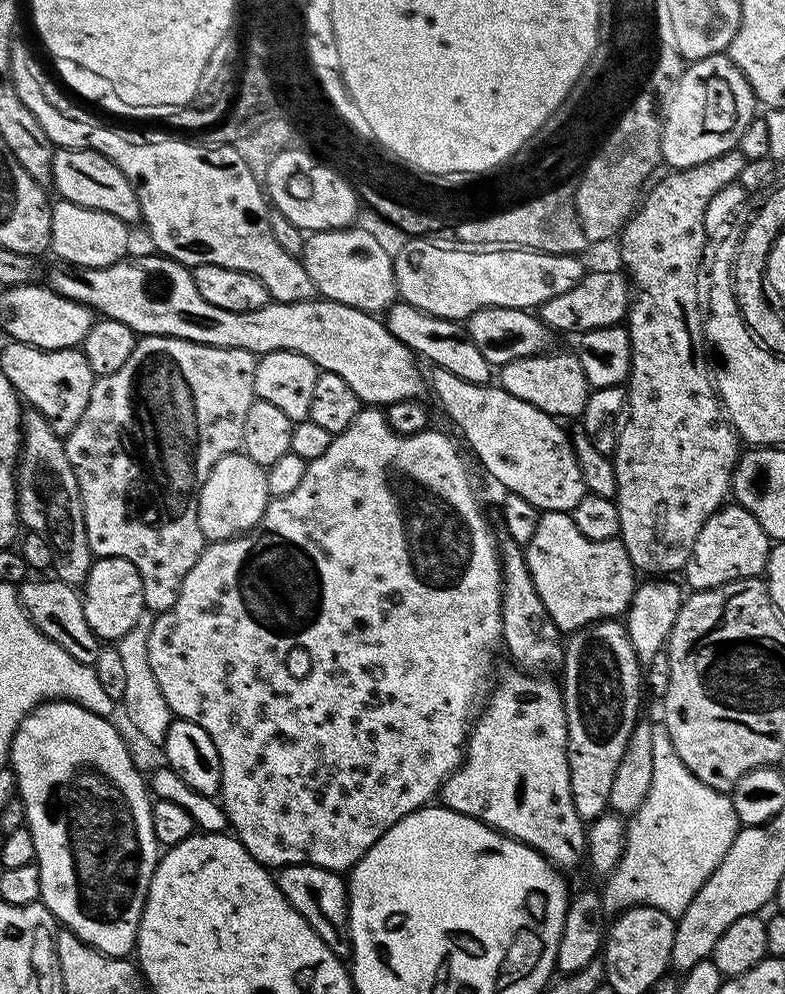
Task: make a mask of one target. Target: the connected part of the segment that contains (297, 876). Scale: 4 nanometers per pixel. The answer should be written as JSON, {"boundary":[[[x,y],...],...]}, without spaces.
{"boundary":[[[288,864],[279,869],[276,884],[282,890],[286,902],[306,918],[306,922],[341,958],[352,955],[352,939],[348,933],[348,885],[339,872],[331,872],[313,864]]]}

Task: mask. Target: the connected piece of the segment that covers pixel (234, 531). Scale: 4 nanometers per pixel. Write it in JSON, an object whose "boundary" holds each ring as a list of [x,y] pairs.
{"boundary":[[[243,451],[229,452],[210,470],[198,498],[198,526],[205,541],[235,540],[252,531],[269,502],[265,465],[254,462]]]}

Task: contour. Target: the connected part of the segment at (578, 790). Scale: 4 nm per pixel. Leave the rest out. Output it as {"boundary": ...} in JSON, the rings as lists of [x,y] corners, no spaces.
{"boundary":[[[619,619],[598,620],[586,628],[567,637],[562,669],[562,691],[564,713],[568,719],[568,765],[570,766],[570,790],[574,798],[574,810],[578,810],[581,820],[591,822],[605,815],[609,807],[610,786],[614,772],[622,760],[627,740],[634,730],[640,712],[640,688],[642,692],[642,665],[636,658],[632,644],[628,640],[625,625]]]}

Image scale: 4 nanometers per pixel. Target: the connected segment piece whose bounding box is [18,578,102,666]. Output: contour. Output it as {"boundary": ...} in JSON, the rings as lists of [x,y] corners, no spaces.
{"boundary":[[[29,578],[19,585],[18,591],[20,605],[24,607],[32,620],[32,625],[38,631],[46,634],[46,638],[58,642],[58,646],[62,646],[62,650],[66,650],[70,658],[78,658],[78,662],[89,666],[95,665],[102,641],[94,634],[94,630],[90,630],[90,622],[86,622],[81,593],[73,585],[55,578],[49,580]]]}

